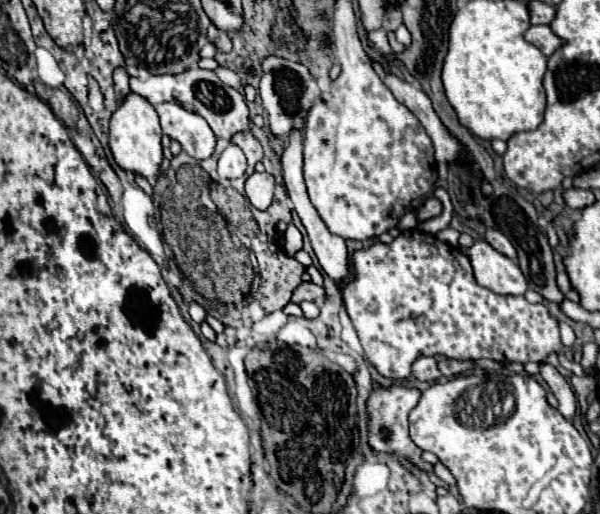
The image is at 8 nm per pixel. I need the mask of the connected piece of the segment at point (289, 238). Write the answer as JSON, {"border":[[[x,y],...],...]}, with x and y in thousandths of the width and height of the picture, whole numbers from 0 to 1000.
{"border":[[[482,434],[473,451],[473,488],[480,498],[490,500],[493,490],[505,482],[505,463],[500,449],[488,434]]]}

